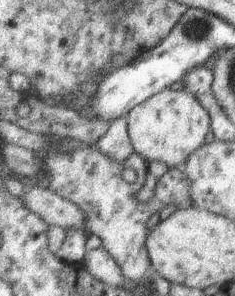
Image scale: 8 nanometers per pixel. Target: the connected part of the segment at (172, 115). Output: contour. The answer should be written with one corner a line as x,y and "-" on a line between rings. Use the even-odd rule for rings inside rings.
165,89
142,102
128,114
128,129
135,152
147,163
160,161
171,168
183,168
212,136
212,118
199,99
185,89

